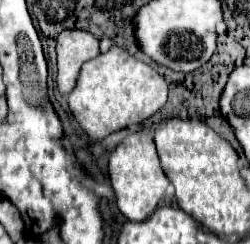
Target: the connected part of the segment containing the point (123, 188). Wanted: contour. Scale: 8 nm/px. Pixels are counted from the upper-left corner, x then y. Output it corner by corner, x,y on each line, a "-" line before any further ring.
139,132
127,136
127,140
123,140
111,152
107,170
109,170
111,188
115,192
117,208
129,220
137,220
139,222
139,220
149,218
151,212
155,212
159,200
163,198
163,194
165,194
167,186
169,186
169,180
167,180
167,176
161,170
159,156
157,156
153,140
149,136
145,136
145,134
139,134

